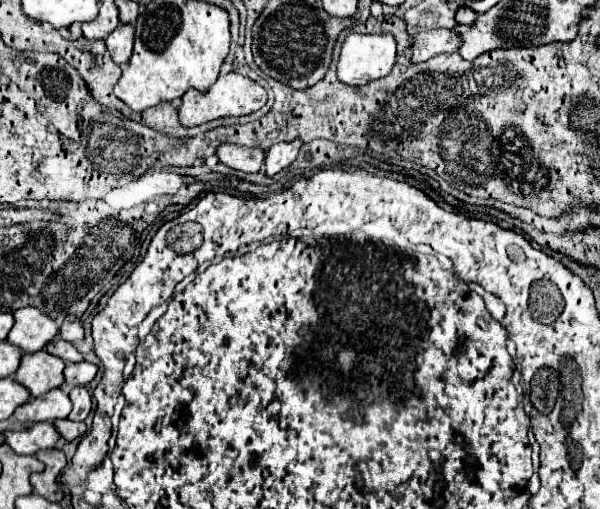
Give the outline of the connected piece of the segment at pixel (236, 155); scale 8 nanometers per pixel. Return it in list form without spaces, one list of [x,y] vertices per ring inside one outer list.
[[[220,144],[216,150],[216,156],[222,164],[226,164],[232,170],[240,172],[258,172],[262,162],[264,162],[264,152],[256,148],[244,148],[244,146],[234,146],[234,144]]]

